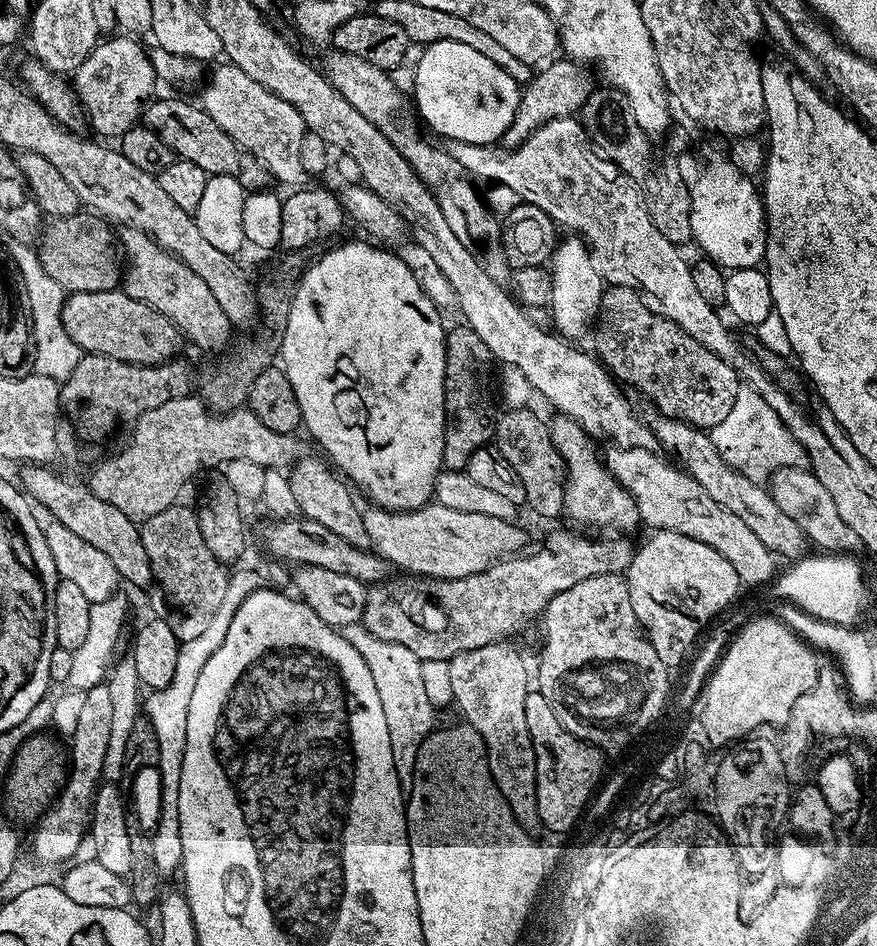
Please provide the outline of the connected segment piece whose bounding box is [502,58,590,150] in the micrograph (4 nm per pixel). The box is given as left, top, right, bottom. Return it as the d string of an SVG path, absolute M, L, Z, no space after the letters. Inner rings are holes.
M556 58L545 63L533 75L530 83L523 85L518 110L514 114L514 122L510 122L510 126L504 131L502 137L502 144L505 149L517 148L523 140L530 138L530 134L534 134L534 130L546 126L546 122L567 116L576 116L579 113L588 100L590 88L580 71L582 68L579 63L567 58Z

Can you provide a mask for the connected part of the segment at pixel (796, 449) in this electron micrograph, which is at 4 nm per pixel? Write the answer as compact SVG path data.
M747 386L741 387L740 393L734 398L734 406L730 406L730 414L726 414L724 421L718 422L718 426L710 429L710 435L714 450L718 452L722 462L735 472L740 472L747 480L764 482L780 468L804 468L806 464L802 446L790 434L787 426L778 418L778 414L774 414L770 406L766 406L766 398L762 398Z

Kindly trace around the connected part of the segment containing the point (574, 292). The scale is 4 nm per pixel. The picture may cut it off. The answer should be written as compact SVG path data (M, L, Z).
M579 238L561 239L550 257L550 275L552 277L552 324L557 333L568 342L580 342L584 335L593 331L600 315L600 303L606 287L604 279L594 270L594 262L588 253L588 247Z

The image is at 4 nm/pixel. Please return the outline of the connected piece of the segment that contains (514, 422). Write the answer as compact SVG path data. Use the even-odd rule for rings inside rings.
M527 407L505 411L505 416L494 424L494 446L506 458L510 470L518 474L526 508L544 520L552 520L564 510L564 460L552 444L549 425L530 411Z

